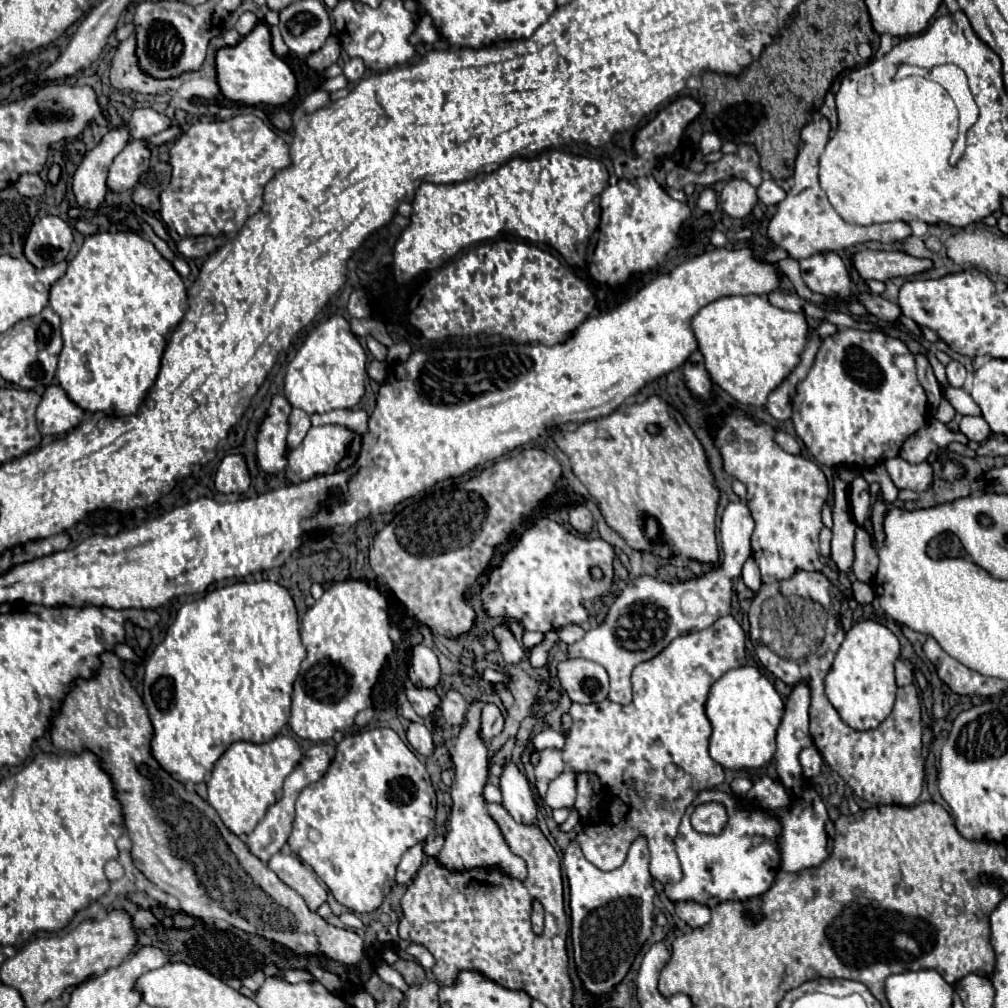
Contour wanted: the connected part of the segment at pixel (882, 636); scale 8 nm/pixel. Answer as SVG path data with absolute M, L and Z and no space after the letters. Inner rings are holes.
M864 620L846 632L846 638L834 658L834 664L826 676L826 696L836 708L840 718L858 732L874 730L890 716L896 698L894 662L900 656L898 638L882 624Z

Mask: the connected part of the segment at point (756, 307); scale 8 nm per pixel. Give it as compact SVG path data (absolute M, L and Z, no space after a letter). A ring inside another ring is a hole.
M726 296L704 306L692 318L698 348L704 354L710 380L734 400L764 406L766 396L794 370L808 340L804 314L786 312L768 302L767 296Z

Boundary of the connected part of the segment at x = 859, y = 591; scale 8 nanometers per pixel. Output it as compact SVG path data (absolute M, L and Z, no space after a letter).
M854 580L854 582L852 582L852 596L854 596L854 600L860 602L860 604L872 604L872 600L874 600L874 590L872 590L868 584Z

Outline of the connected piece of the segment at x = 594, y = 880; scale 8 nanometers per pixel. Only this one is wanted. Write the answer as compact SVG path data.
M644 838L630 846L626 862L614 872L604 872L590 864L576 842L570 842L564 850L564 868L570 882L574 960L586 990L592 994L606 996L626 976L642 944L652 934L656 890L648 860L650 852Z

